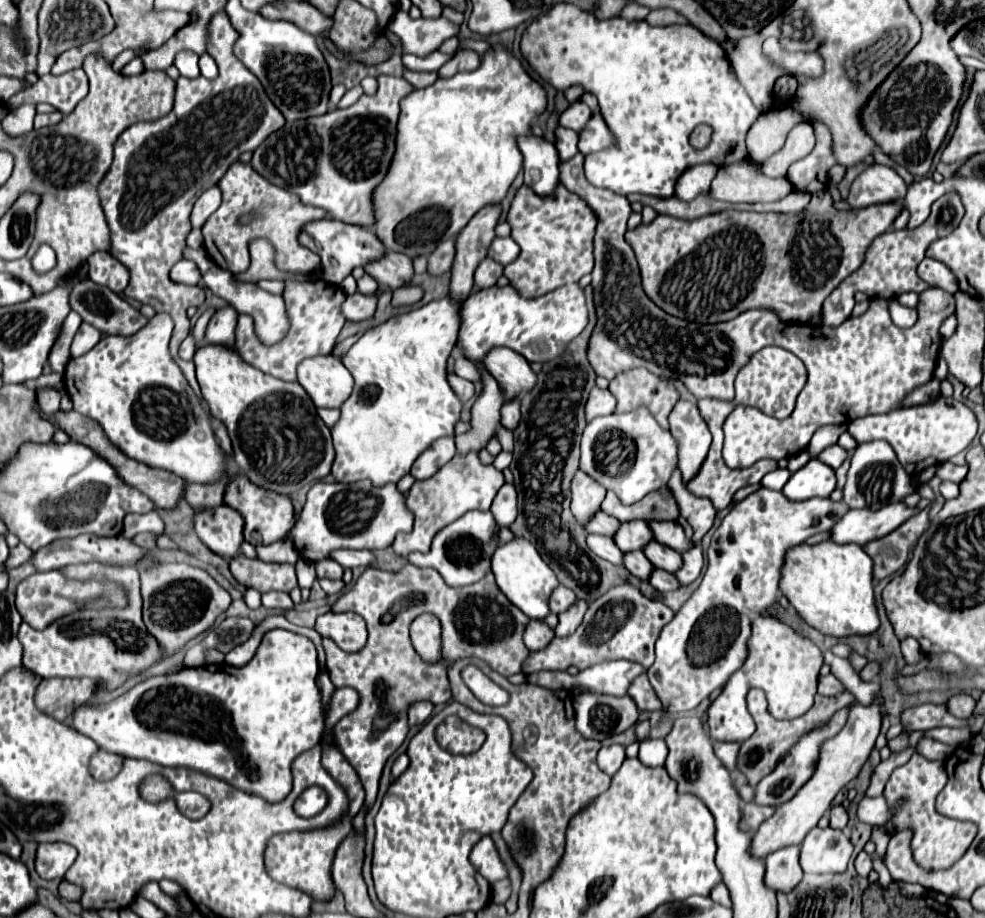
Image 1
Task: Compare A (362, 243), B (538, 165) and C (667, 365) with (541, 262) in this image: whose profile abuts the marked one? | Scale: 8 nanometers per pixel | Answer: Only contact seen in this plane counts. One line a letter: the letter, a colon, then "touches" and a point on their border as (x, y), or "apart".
A: apart
B: touches (540, 195)
C: touches (594, 218)

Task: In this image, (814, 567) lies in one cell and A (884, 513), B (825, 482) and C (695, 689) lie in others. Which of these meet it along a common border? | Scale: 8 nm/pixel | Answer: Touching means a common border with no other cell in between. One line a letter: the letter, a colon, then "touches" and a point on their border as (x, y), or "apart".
A: touches (846, 543)
B: apart
C: touches (784, 565)

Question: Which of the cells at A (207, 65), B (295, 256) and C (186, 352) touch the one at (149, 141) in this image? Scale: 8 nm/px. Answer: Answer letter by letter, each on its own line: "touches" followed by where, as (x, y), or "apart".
A: touches (216, 66)
B: touches (225, 170)
C: touches (181, 358)

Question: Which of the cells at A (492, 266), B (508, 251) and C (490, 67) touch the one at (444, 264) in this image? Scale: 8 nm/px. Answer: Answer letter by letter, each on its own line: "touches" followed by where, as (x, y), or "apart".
A: apart
B: apart
C: touches (440, 243)

